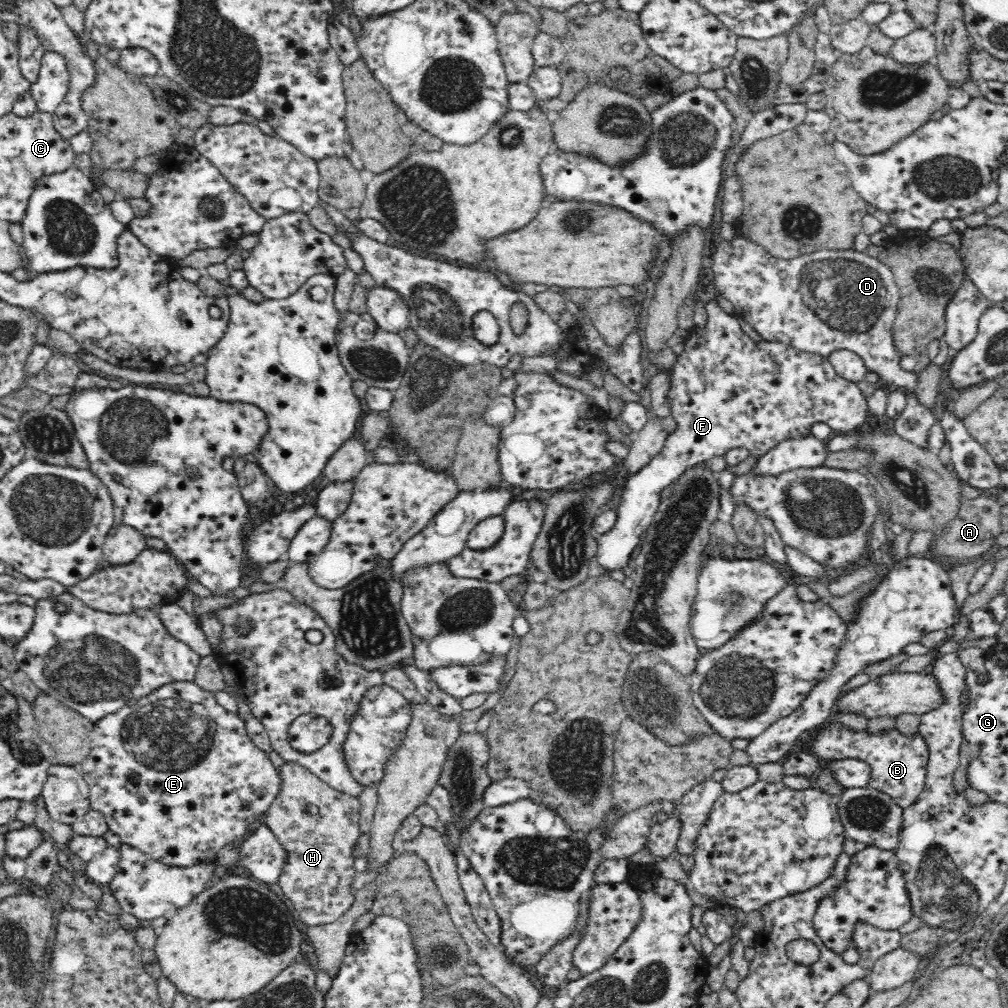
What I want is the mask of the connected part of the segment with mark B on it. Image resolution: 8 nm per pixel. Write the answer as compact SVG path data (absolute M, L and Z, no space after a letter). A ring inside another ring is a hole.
M831 722L827 727L820 727L812 740L811 751L820 759L830 761L858 759L872 767L869 786L886 792L896 805L910 807L921 796L925 786L929 750L923 736L916 732L914 736L904 736L897 729L872 734L865 731L852 731L842 723Z

